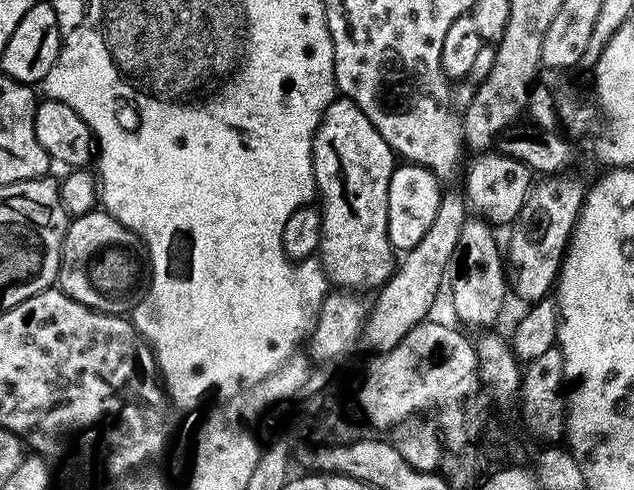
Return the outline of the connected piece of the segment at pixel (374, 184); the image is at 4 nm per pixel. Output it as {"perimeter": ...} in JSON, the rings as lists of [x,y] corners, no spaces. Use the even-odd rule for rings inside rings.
{"perimeter":[[[337,98],[333,100],[332,105],[324,111],[324,117],[314,134],[314,142],[312,143],[312,170],[313,176],[316,179],[316,196],[318,197],[318,207],[320,209],[320,247],[318,249],[318,259],[321,266],[324,267],[324,274],[328,278],[329,285],[335,286],[340,290],[365,290],[364,288],[379,290],[391,279],[393,272],[397,269],[398,256],[388,240],[388,187],[390,186],[392,172],[397,167],[398,157],[396,153],[382,138],[382,134],[378,134],[372,119],[350,99]]]}

